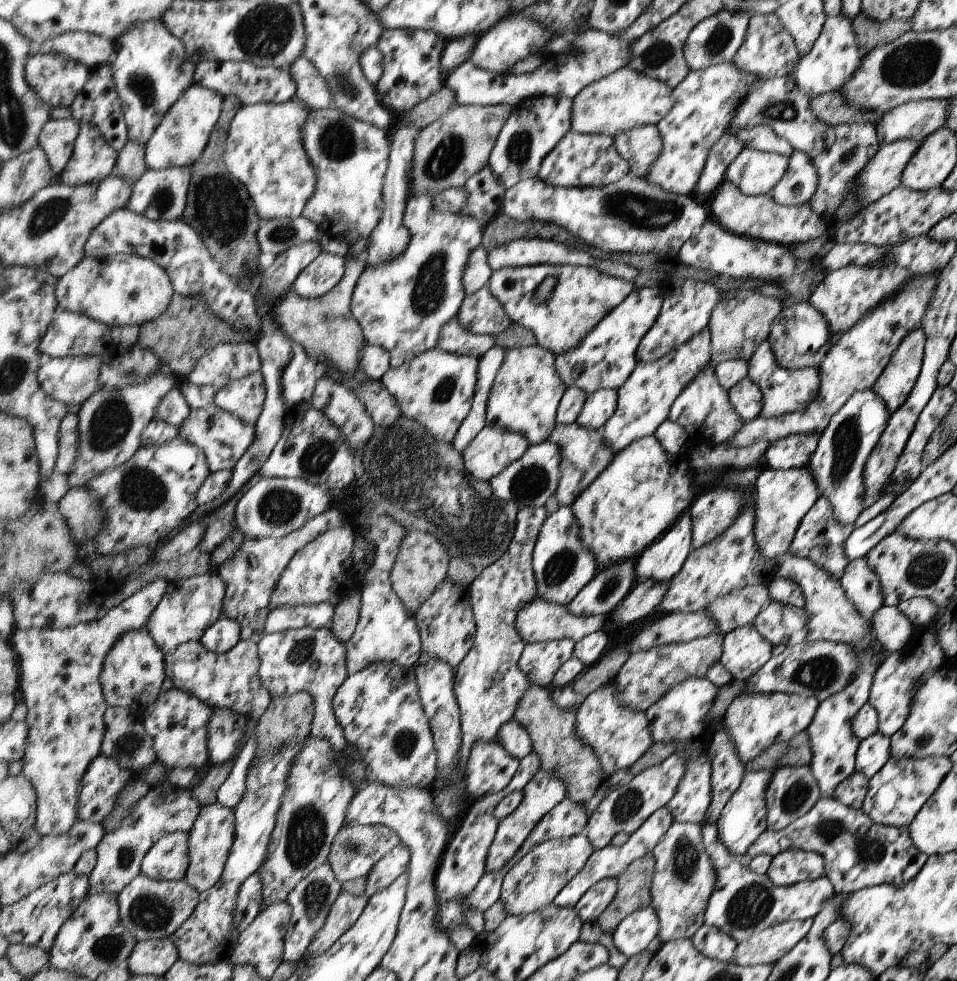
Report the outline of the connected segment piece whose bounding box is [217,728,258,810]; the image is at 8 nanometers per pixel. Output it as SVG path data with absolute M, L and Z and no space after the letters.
M254 728L254 734L250 736L250 740L242 747L238 758L235 760L232 772L228 774L228 778L218 789L217 803L232 810L236 809L236 806L240 804L240 800L244 798L244 794L246 794L246 774L252 760L254 760L256 746L258 746L256 731L257 728Z

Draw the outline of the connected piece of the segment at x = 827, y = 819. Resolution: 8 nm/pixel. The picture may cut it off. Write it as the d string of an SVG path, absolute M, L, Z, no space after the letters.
M821 796L810 812L785 830L767 829L746 854L752 859L760 854L774 858L792 849L818 852L824 858L825 876L833 882L836 893L841 894L880 884L904 886L922 870L929 857L915 848L908 827L876 824L863 809L845 806L830 796Z

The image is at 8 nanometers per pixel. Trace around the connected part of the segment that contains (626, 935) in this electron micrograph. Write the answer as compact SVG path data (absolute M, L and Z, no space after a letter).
M652 906L630 915L615 931L614 946L626 957L645 951L660 935L660 915Z

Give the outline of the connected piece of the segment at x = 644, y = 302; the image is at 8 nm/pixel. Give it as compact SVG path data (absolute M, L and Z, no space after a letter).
M663 286L635 287L633 293L618 304L581 344L556 354L556 370L566 387L577 387L587 394L624 387L637 368L637 350L657 323L663 303Z

